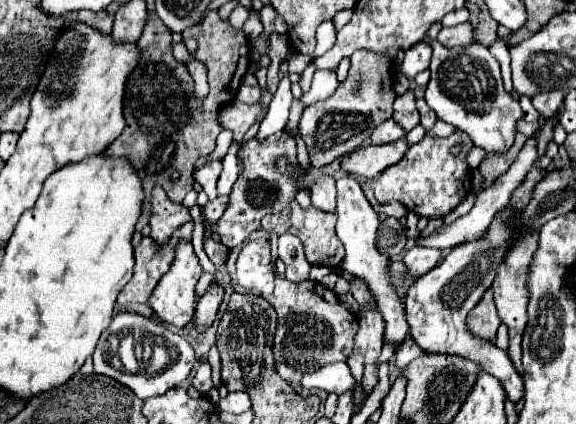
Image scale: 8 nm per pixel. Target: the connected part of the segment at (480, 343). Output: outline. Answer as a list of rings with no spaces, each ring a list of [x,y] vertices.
[[[499,211],[489,227],[489,233],[481,241],[465,243],[449,251],[449,255],[443,257],[443,261],[429,273],[421,275],[405,295],[407,305],[407,323],[411,327],[413,341],[427,353],[445,353],[445,355],[461,355],[465,359],[471,359],[477,363],[485,373],[499,379],[505,393],[511,397],[513,403],[517,403],[523,395],[523,377],[515,371],[513,363],[509,361],[507,353],[497,349],[493,343],[483,341],[481,337],[467,331],[465,317],[467,313],[481,301],[483,293],[491,287],[495,273],[501,265],[501,259],[505,257],[507,249],[511,247],[511,241],[515,237],[515,231],[511,225],[505,227],[505,215]]]

